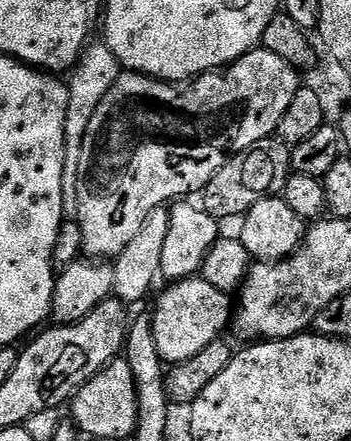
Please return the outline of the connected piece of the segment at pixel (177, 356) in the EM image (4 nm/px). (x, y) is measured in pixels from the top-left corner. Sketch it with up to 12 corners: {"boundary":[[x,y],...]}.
{"boundary":[[202,276],[170,283],[151,314],[164,363],[228,329],[233,302]]}

